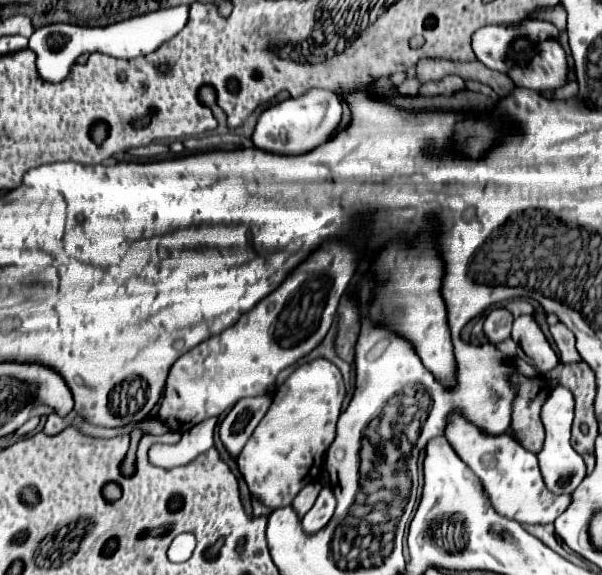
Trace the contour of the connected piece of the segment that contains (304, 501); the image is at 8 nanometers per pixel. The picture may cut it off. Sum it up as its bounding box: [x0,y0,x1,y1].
[292,481,323,517]

